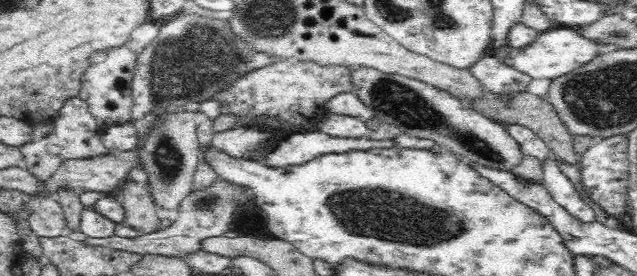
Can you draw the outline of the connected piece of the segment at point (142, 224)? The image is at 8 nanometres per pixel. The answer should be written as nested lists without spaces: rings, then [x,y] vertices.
[[[129,178],[114,197],[125,208],[123,224],[148,234],[160,228],[160,219],[151,193],[145,186],[145,183]]]

